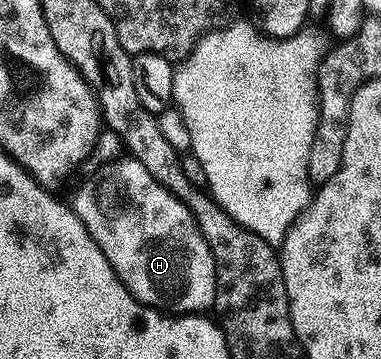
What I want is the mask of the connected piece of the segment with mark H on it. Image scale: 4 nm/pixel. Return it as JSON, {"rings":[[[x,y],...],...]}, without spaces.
{"rings":[[[124,158],[124,160],[115,160],[112,164],[107,164],[104,168],[97,169],[96,172],[76,190],[73,207],[77,218],[81,218],[85,230],[89,230],[93,242],[97,242],[97,246],[101,246],[101,254],[105,254],[105,258],[109,258],[109,266],[113,266],[117,278],[121,278],[121,282],[126,286],[127,291],[130,292],[132,296],[136,296],[142,304],[147,304],[150,308],[158,308],[168,314],[203,314],[214,305],[215,259],[209,250],[209,246],[205,242],[205,238],[201,234],[201,230],[197,226],[197,222],[193,218],[193,214],[174,194],[169,190],[165,190],[165,186],[161,186],[161,182],[157,182],[157,178],[153,178],[153,174],[149,174],[149,170],[145,170],[145,166],[141,166],[141,162]]]}

